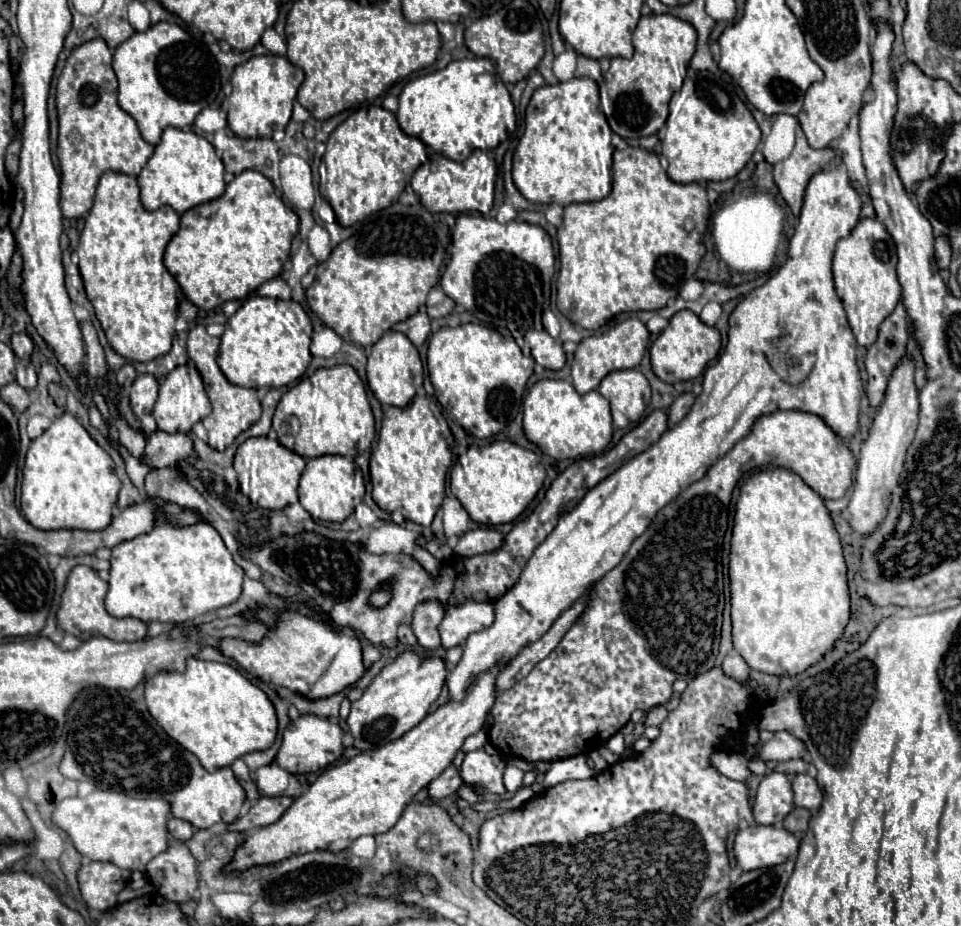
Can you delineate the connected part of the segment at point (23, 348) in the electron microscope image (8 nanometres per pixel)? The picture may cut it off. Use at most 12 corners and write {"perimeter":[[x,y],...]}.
{"perimeter":[[14,334],[10,346],[18,358],[30,358],[32,340]]}

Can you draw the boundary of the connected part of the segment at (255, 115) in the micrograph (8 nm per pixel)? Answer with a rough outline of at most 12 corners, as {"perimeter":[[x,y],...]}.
{"perimeter":[[284,56],[232,72],[228,126],[272,138],[290,122],[304,72]]}

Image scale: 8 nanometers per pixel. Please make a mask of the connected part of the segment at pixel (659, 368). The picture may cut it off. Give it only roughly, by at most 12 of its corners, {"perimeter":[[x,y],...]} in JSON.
{"perimeter":[[690,310],[652,342],[654,374],[700,376],[720,352],[720,334]]}

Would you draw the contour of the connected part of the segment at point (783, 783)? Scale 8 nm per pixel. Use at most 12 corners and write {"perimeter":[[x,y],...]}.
{"perimeter":[[780,772],[764,776],[754,820],[780,826],[792,808],[792,786]]}

